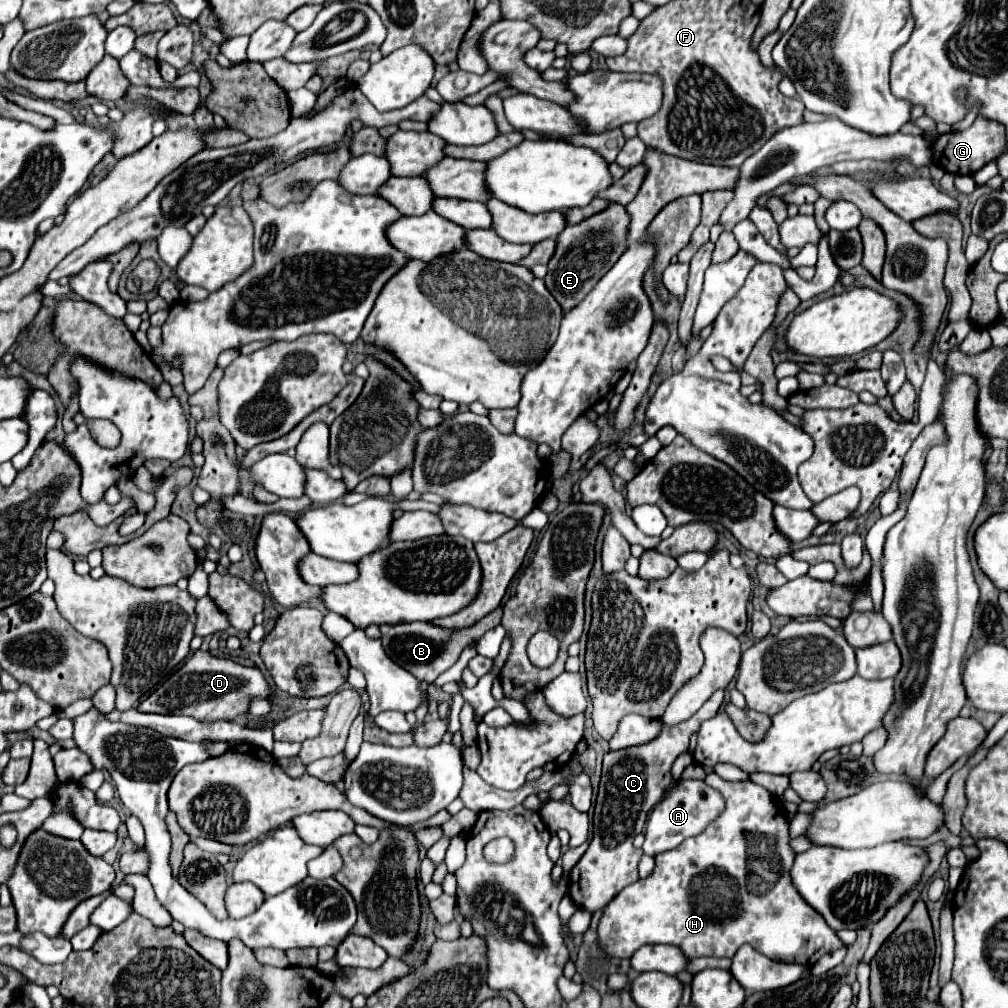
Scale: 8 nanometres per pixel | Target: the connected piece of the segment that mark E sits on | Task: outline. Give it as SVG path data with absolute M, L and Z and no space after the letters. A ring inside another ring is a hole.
M611 203L605 211L599 211L577 225L567 225L557 235L557 247L547 263L545 287L563 307L569 311L585 299L585 295L595 287L595 283L617 263L617 259L627 251L629 245L629 213L625 205Z

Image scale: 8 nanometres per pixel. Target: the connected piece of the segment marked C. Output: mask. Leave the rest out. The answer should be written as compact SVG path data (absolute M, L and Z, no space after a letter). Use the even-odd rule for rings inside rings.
M715 691L707 703L687 721L673 727L661 725L655 739L643 745L633 745L619 751L607 751L603 757L603 773L599 783L599 793L593 813L593 839L581 861L573 867L569 875L569 897L581 909L597 911L603 909L621 889L639 881L637 863L643 855L641 849L633 847L633 839L643 831L649 811L663 799L669 785L673 785L671 765L673 761L689 749L689 739L695 735L703 721L717 715L723 703L723 691Z

